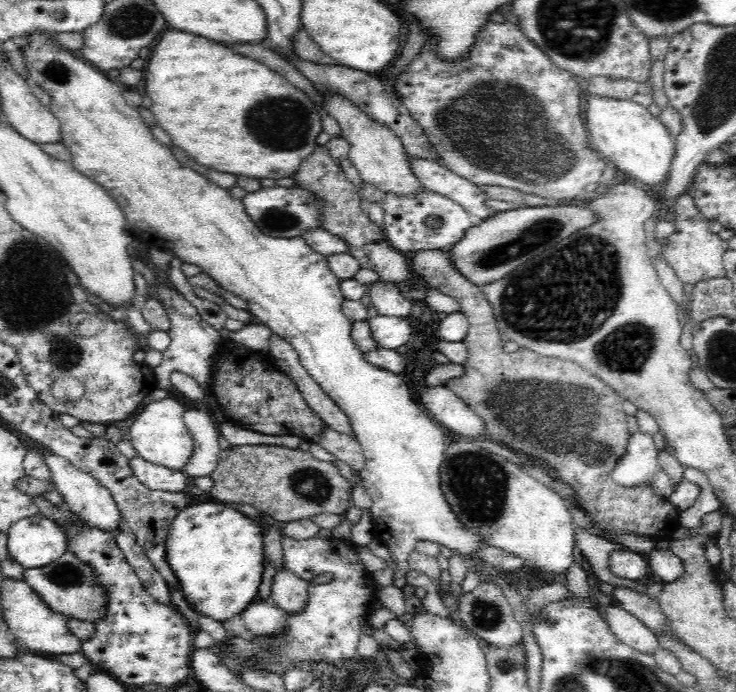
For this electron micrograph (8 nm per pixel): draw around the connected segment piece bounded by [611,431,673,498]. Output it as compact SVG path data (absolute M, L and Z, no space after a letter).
M637 431L629 438L628 453L612 469L612 480L623 487L652 480L657 493L668 498L673 488L670 486L669 476L659 464L658 454L654 437Z

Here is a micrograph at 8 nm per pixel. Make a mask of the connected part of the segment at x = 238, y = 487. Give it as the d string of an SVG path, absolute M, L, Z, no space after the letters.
M230 446L219 452L218 464L209 476L213 480L210 494L217 502L250 504L262 513L268 514L278 522L292 522L316 517L318 514L330 513L345 515L352 506L352 484L330 462L314 458L302 448L288 449L282 446Z

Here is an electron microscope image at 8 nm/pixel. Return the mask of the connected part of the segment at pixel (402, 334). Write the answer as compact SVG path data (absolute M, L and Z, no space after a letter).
M376 316L368 319L372 337L378 343L378 348L394 350L408 342L410 338L410 322L402 318L390 316Z

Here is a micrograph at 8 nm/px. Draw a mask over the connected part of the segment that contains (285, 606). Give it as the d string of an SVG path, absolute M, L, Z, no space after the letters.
M288 569L275 570L268 601L276 605L287 616L302 613L308 602L308 585Z

